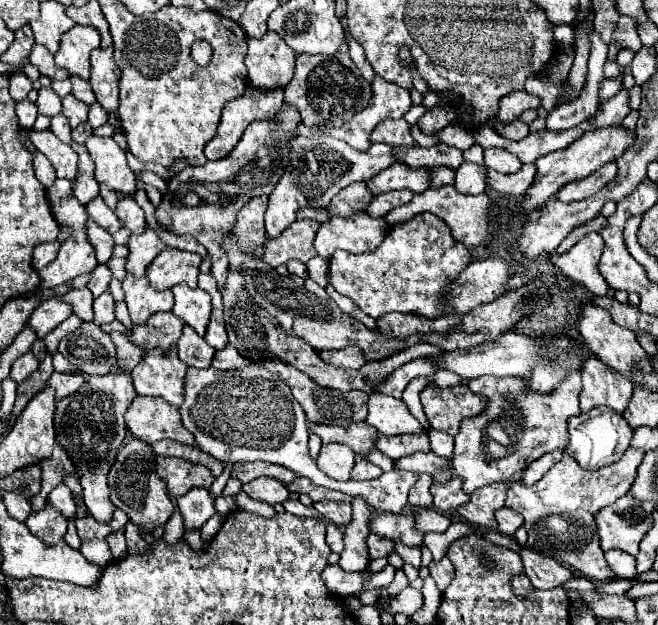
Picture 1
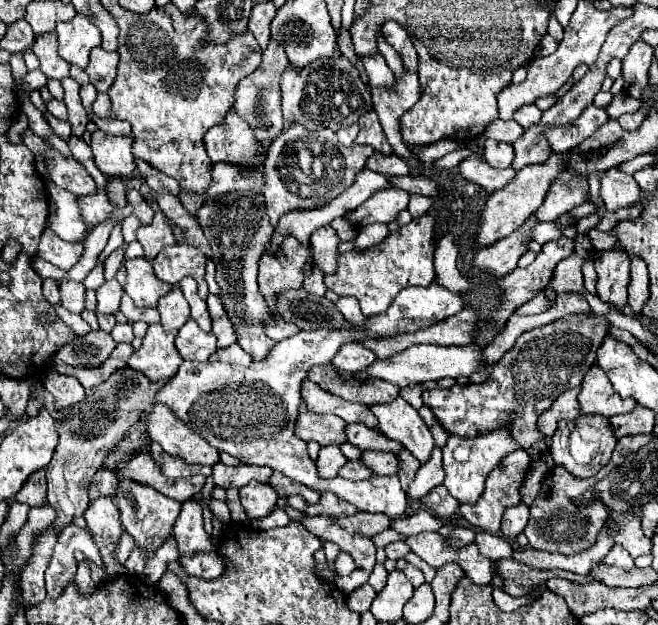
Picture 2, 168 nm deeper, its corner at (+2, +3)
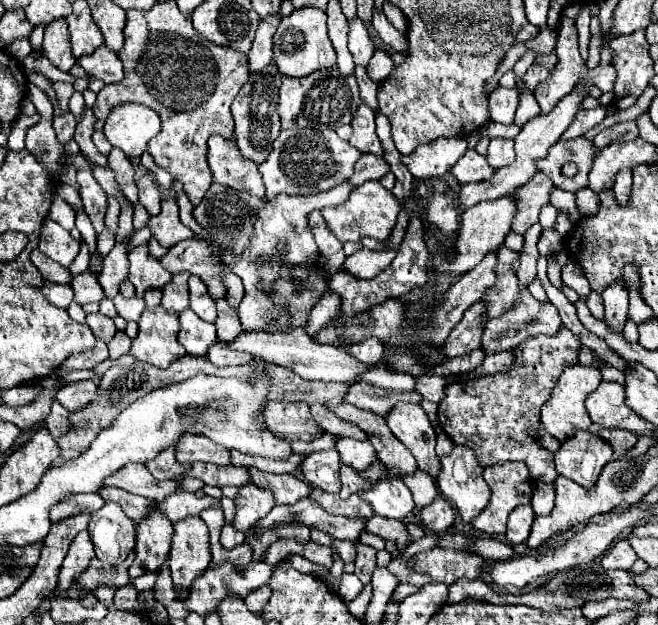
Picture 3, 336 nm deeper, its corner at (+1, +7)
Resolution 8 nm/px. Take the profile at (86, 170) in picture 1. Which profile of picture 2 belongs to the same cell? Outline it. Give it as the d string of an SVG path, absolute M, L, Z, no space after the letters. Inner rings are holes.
M92 193L92 195L78 197L78 203L80 203L80 211L82 211L82 217L88 223L88 227L102 223L112 213L112 207L104 193Z

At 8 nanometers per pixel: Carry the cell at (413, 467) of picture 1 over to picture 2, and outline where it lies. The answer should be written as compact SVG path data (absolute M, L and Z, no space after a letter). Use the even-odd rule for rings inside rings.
M364 451L362 461L366 465L370 465L370 469L374 469L374 473L382 473L382 475L396 475L402 465L398 455L390 453L390 451Z

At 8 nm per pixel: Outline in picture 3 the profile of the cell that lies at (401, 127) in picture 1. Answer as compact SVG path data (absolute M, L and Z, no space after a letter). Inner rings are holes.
M361 105L353 113L353 135L349 137L349 143L359 149L361 153L373 153L377 157L383 157L383 147L381 141L375 133L375 113L367 105Z

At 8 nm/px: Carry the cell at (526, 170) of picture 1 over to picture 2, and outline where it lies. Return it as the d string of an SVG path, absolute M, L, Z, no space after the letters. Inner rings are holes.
M472 153L466 161L462 161L462 165L458 167L458 171L462 173L464 179L478 183L480 187L484 187L490 193L502 189L516 175L516 171L512 167L500 171L500 169L494 169L494 167L486 165L486 161L480 155L476 155L476 153Z

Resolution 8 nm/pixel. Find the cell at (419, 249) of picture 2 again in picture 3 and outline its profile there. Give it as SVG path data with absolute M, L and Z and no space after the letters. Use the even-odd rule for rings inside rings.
M413 217L409 221L409 227L407 227L407 233L405 233L405 239L397 251L397 257L391 261L384 271L382 271L377 277L373 279L357 279L353 275L349 275L347 271L339 271L335 275L331 275L329 279L329 289L335 291L343 305L341 305L341 313L351 317L355 313L361 313L361 311L367 311L371 309L373 305L379 305L391 297L403 297L407 295L411 289L415 287L423 287L427 283L427 261L429 261L429 251L425 247L425 239L423 239L423 225L417 217Z

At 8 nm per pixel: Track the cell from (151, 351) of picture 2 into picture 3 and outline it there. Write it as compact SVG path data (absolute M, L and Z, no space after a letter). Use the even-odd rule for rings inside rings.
M161 305L155 309L145 309L139 319L139 333L133 339L129 353L139 361L165 369L171 361L185 355L183 345L177 341L177 333L177 313L167 311Z

